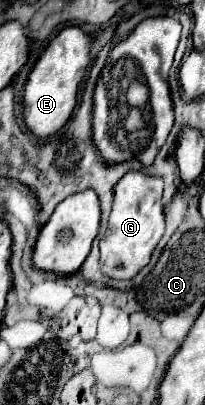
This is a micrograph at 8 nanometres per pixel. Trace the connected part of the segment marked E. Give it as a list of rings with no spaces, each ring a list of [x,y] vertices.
[[[67,26],[55,36],[55,40],[51,40],[51,44],[47,46],[47,50],[41,54],[35,68],[31,70],[23,92],[23,106],[25,106],[23,118],[27,128],[37,138],[49,138],[57,134],[71,118],[73,108],[77,104],[79,82],[85,74],[85,68],[89,66],[89,46],[91,46],[91,38],[83,34],[81,28]]]

